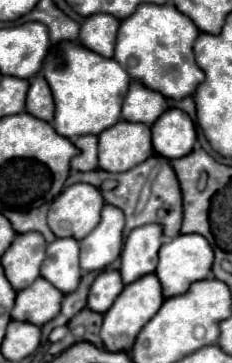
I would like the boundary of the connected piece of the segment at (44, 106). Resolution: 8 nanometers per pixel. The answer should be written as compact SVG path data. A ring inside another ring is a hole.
M37 75L31 81L31 87L27 91L27 113L43 119L43 121L53 121L53 97L51 97L51 89L47 85L47 81Z

